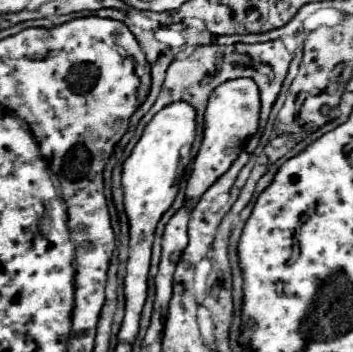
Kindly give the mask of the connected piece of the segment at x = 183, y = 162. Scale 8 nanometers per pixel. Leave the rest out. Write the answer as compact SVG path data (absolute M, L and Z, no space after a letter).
M176 101L162 107L146 125L140 141L132 149L130 157L122 165L122 189L124 207L129 222L129 257L123 281L125 315L120 331L126 335L138 335L140 313L146 301L146 279L150 267L150 249L154 229L160 217L170 209L180 177L190 163L190 149L196 139L196 109L186 101Z

